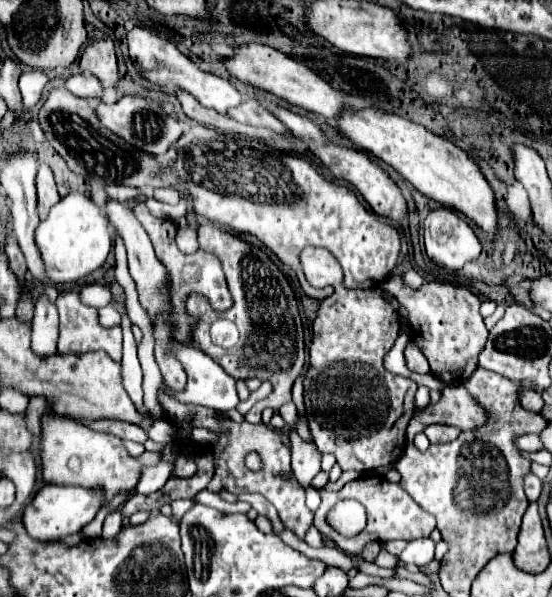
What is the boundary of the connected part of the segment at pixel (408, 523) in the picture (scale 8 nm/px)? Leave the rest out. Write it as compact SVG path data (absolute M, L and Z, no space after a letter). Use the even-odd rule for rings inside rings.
M377 475L351 481L341 491L337 491L337 493L335 491L327 491L325 487L313 487L313 489L321 495L321 505L319 505L317 513L315 513L315 527L319 529L319 533L327 535L341 551L345 551L349 555L359 555L369 541L379 541L379 543L387 543L391 539L407 539L407 541L411 541L411 539L419 539L419 537L429 537L429 533L435 529L435 517L429 515L427 511L423 511L401 489L401 485L389 483L387 479L377 477ZM339 499L355 499L355 501L363 503L365 509L367 509L367 527L359 535L355 535L355 537L343 537L343 535L339 535L325 521L325 513L329 513Z

